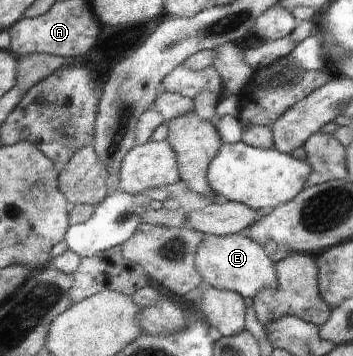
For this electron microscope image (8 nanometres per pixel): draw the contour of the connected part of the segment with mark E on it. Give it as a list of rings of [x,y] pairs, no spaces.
[[[243,232],[227,236],[204,234],[204,241],[196,251],[196,267],[204,276],[205,285],[227,289],[244,298],[255,298],[261,290],[277,289],[279,282],[277,269],[263,251],[263,246]]]

